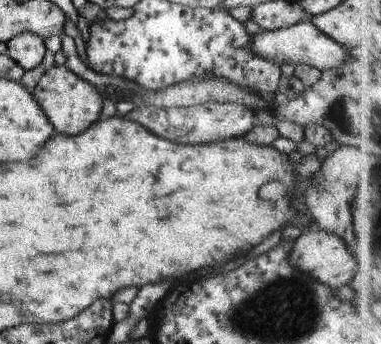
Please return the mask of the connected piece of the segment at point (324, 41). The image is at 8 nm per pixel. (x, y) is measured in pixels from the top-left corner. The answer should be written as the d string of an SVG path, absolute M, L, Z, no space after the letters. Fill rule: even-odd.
M300 21L278 30L263 31L251 36L249 49L256 55L266 60L275 62L278 66L284 63L294 65L310 65L320 72L335 69L349 60L349 50L346 46L340 46L335 40L328 38L325 34L308 21Z

